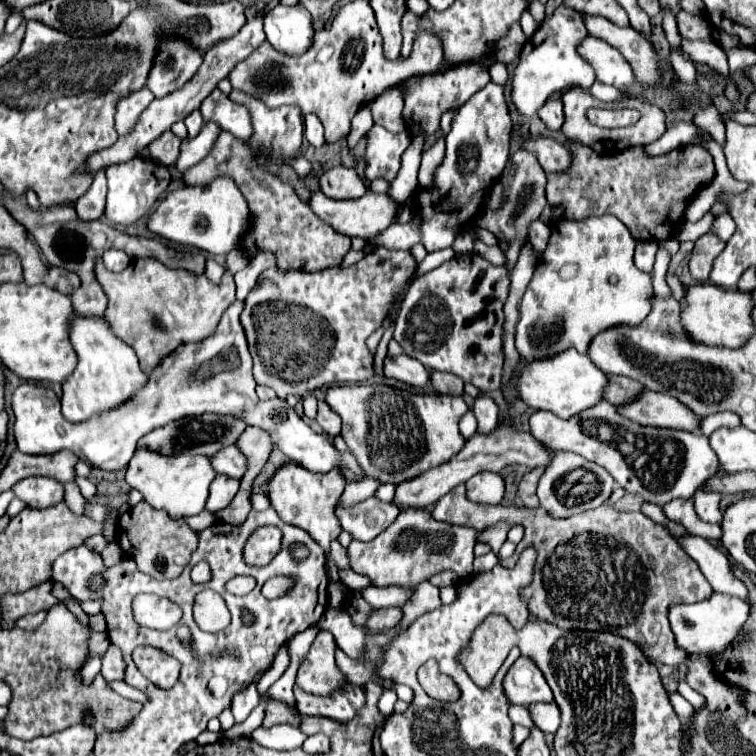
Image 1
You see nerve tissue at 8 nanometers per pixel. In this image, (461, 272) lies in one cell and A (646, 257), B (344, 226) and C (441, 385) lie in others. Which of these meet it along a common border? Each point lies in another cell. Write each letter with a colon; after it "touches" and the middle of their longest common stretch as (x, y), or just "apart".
A: apart
B: apart
C: touches (448, 372)

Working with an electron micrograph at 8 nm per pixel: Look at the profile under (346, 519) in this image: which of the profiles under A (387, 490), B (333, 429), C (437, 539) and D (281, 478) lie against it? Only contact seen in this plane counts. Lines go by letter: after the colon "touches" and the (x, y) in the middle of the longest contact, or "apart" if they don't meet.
A: touches (382, 501)
B: apart
C: touches (382, 530)
D: touches (336, 516)

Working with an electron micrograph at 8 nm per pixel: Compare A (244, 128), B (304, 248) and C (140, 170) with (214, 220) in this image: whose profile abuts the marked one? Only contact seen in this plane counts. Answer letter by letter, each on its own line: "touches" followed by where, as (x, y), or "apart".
A: apart
B: touches (239, 192)
C: touches (154, 205)

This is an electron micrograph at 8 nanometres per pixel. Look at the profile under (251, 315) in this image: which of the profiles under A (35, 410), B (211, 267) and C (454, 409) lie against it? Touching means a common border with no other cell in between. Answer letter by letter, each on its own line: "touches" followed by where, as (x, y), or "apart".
A: touches (247, 343)
B: apart
C: touches (348, 383)

